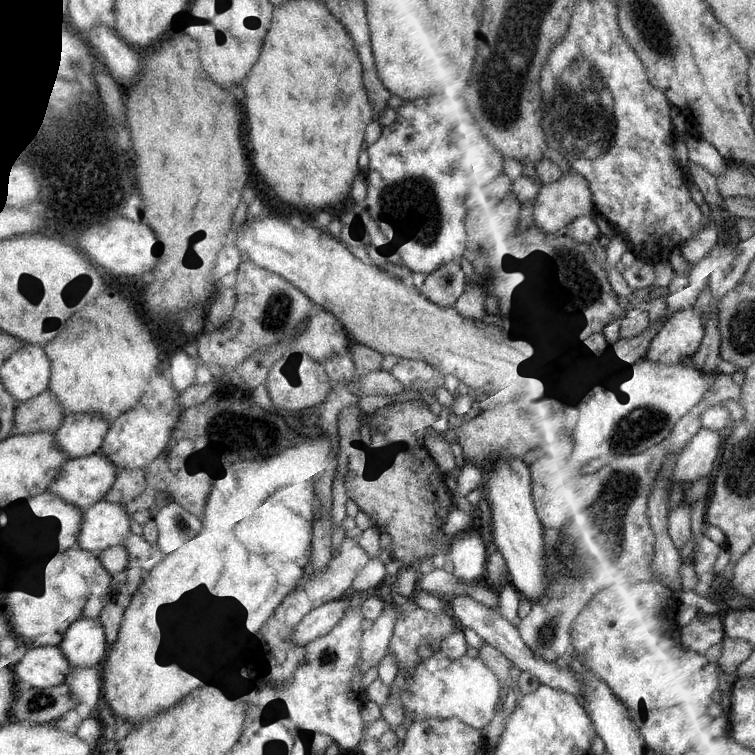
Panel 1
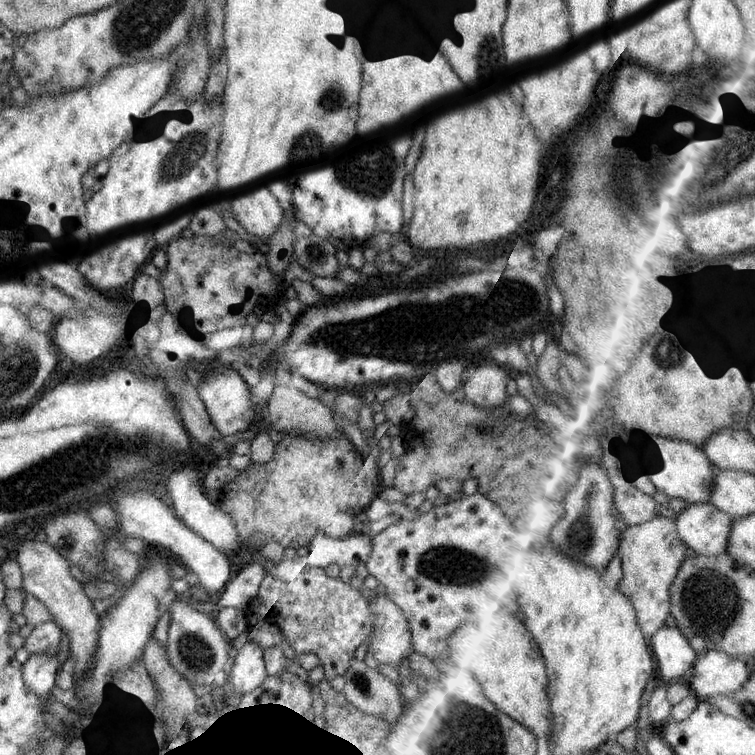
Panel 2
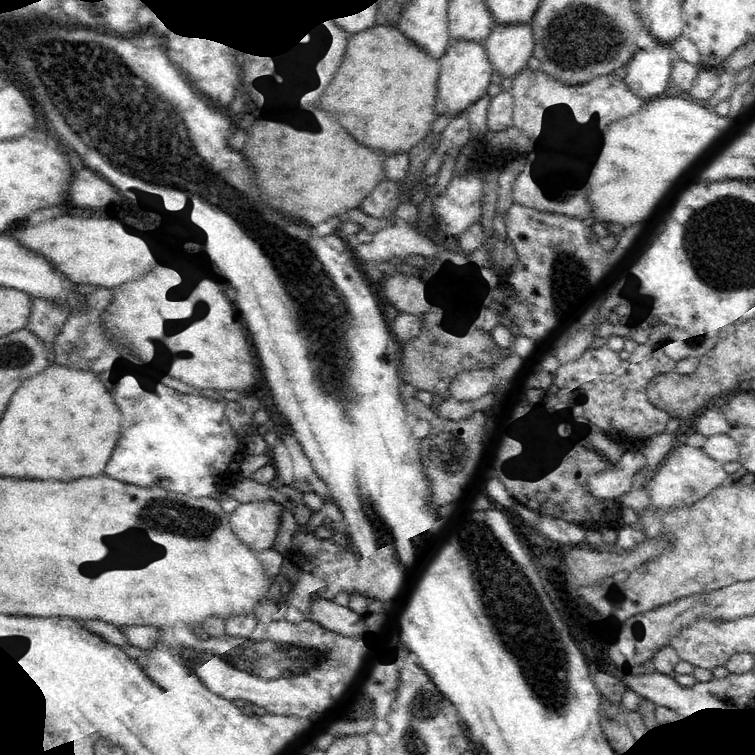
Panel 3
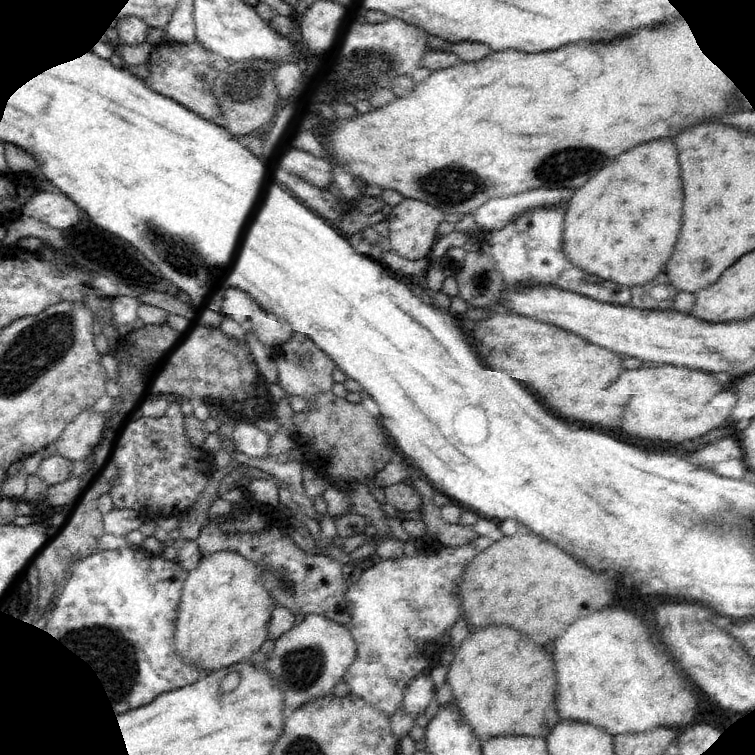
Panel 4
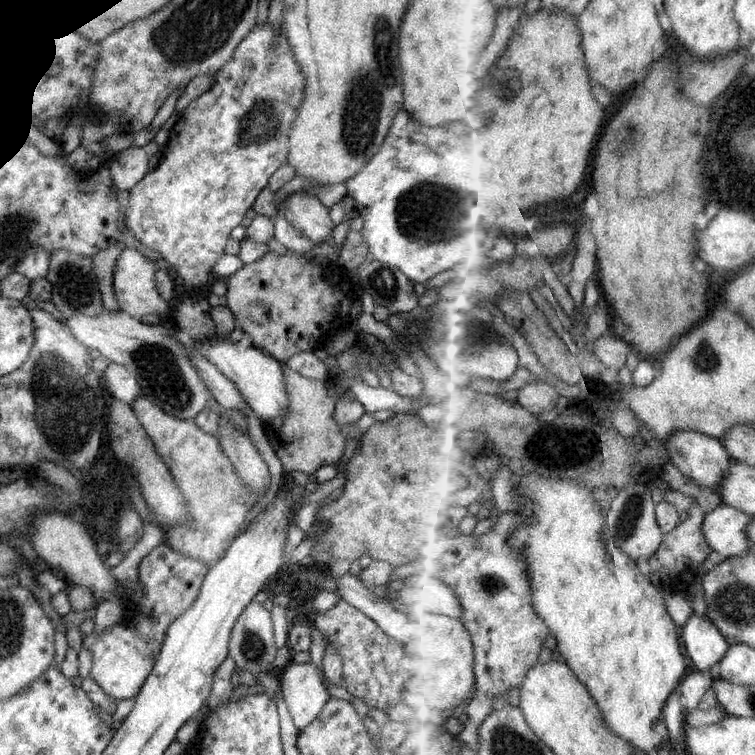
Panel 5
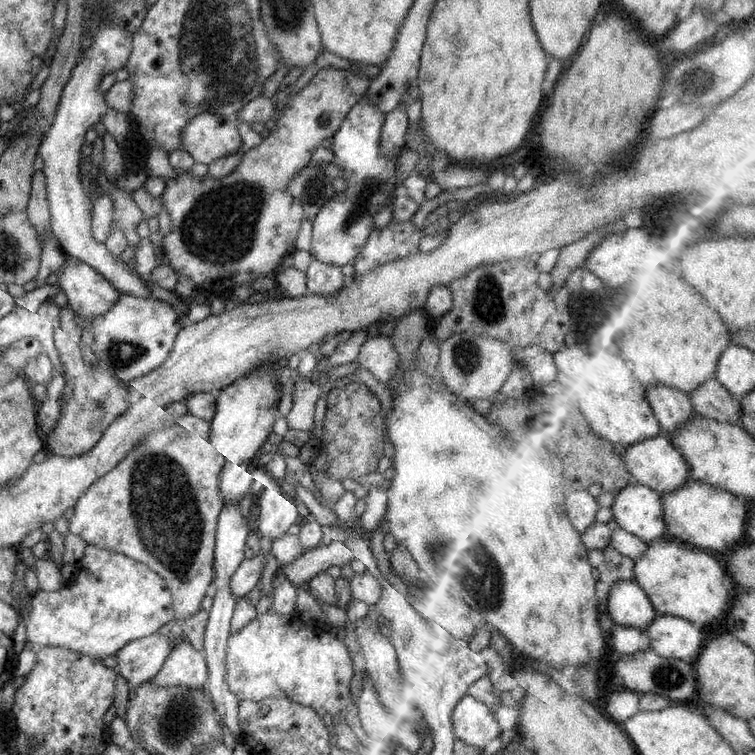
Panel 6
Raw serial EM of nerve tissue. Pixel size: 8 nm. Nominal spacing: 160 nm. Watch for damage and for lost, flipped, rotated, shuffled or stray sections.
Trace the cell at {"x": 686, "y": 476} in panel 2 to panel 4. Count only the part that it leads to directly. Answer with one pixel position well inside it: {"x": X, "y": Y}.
{"x": 450, "y": 740}

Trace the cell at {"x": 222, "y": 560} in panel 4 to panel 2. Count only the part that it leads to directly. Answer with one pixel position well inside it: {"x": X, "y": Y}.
{"x": 506, "y": 661}

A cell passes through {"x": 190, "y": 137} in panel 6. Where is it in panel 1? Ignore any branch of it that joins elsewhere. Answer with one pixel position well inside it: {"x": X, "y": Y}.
{"x": 557, "y": 203}

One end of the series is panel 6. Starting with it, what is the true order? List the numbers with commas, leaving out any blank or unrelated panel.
6, 1, 5, 2, 3, 4

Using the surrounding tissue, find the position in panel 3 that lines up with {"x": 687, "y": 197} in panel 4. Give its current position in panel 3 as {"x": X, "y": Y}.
{"x": 4, "y": 419}

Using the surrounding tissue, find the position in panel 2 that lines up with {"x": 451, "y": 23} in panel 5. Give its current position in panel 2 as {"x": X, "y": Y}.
{"x": 405, "y": 60}

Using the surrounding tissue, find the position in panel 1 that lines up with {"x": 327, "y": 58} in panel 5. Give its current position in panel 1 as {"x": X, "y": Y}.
{"x": 535, "y": 69}

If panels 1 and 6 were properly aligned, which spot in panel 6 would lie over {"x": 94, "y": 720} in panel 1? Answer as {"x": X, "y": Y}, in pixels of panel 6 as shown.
{"x": 625, "y": 700}

